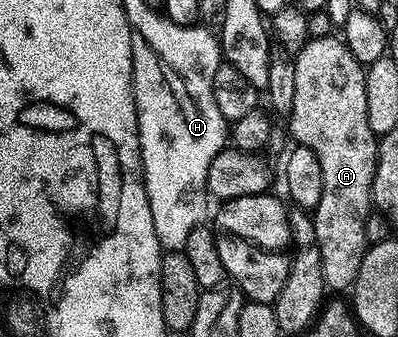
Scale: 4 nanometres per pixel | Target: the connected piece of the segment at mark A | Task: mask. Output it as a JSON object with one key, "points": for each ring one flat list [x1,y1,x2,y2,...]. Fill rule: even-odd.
{"points":[[338,36,310,38,296,54,293,64,296,68,296,96,288,115,288,134,297,145,316,152,320,172,324,172,324,192,320,204,312,211,314,242,320,248,320,268,331,291,349,291,356,280,356,272,360,272,360,260,364,260,368,245,366,221,372,213,372,184,378,163,379,135,374,134,368,125,368,96,364,96,366,72,363,63,352,56,345,41]]}

